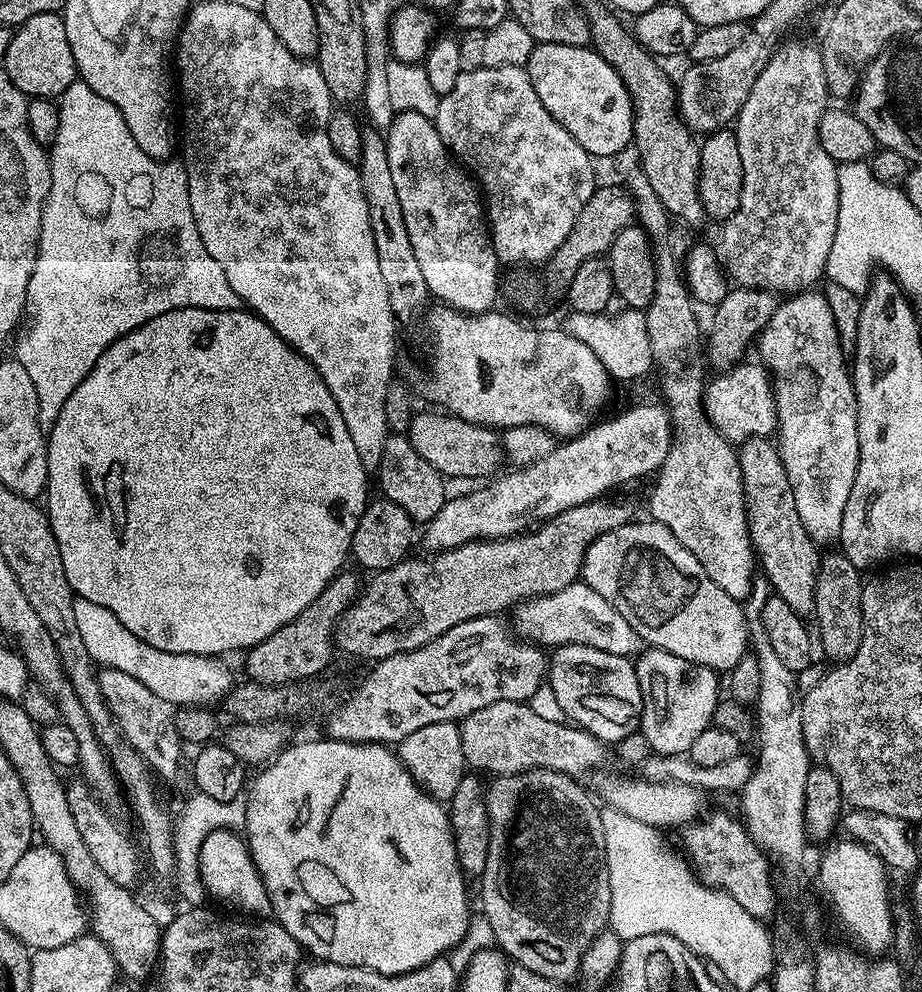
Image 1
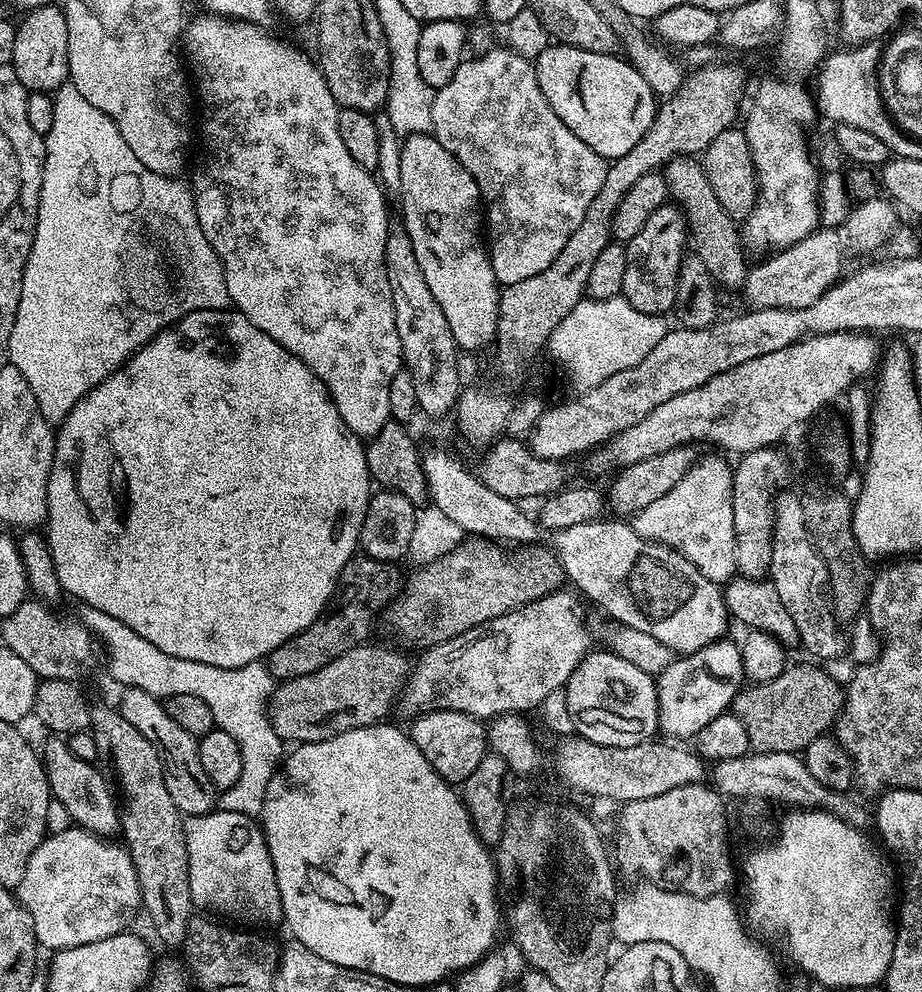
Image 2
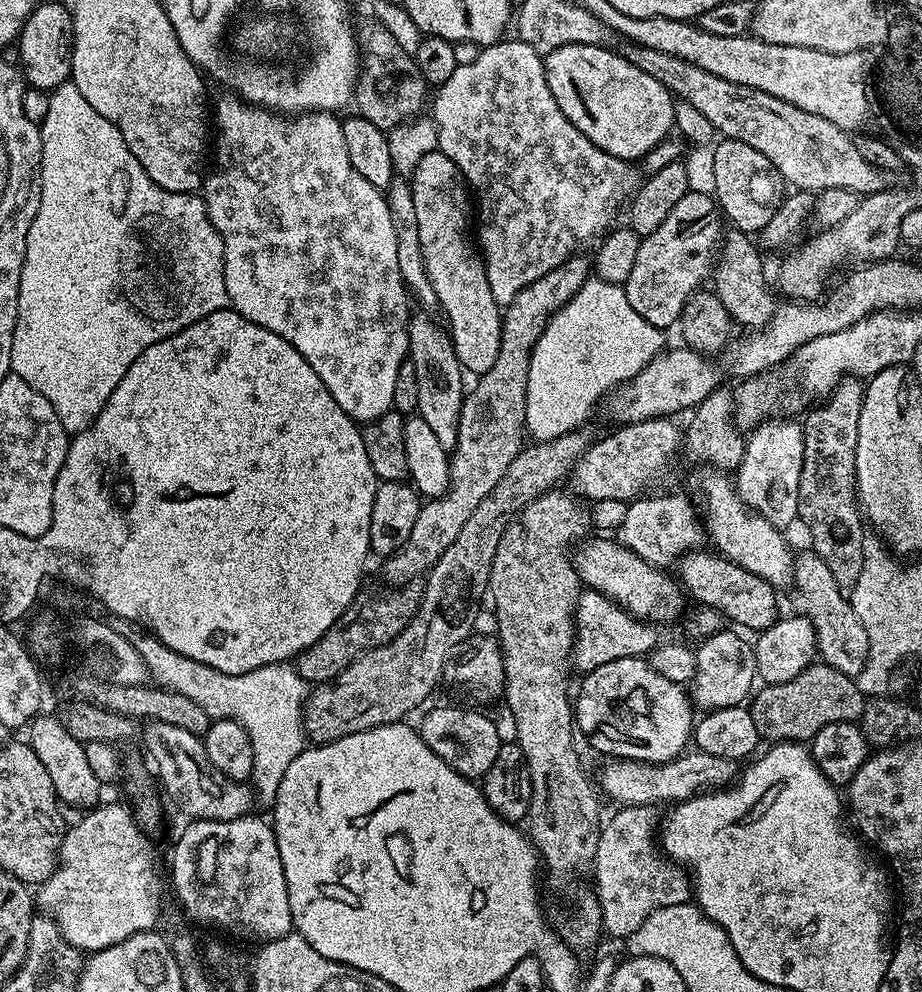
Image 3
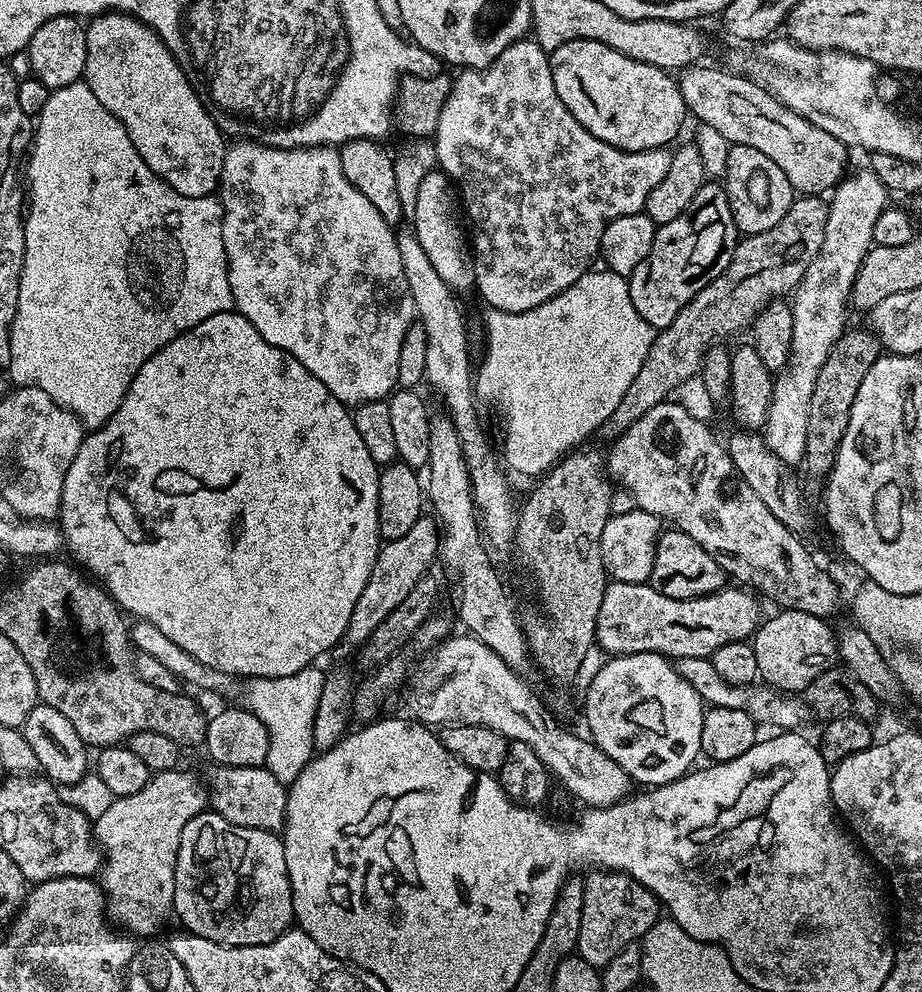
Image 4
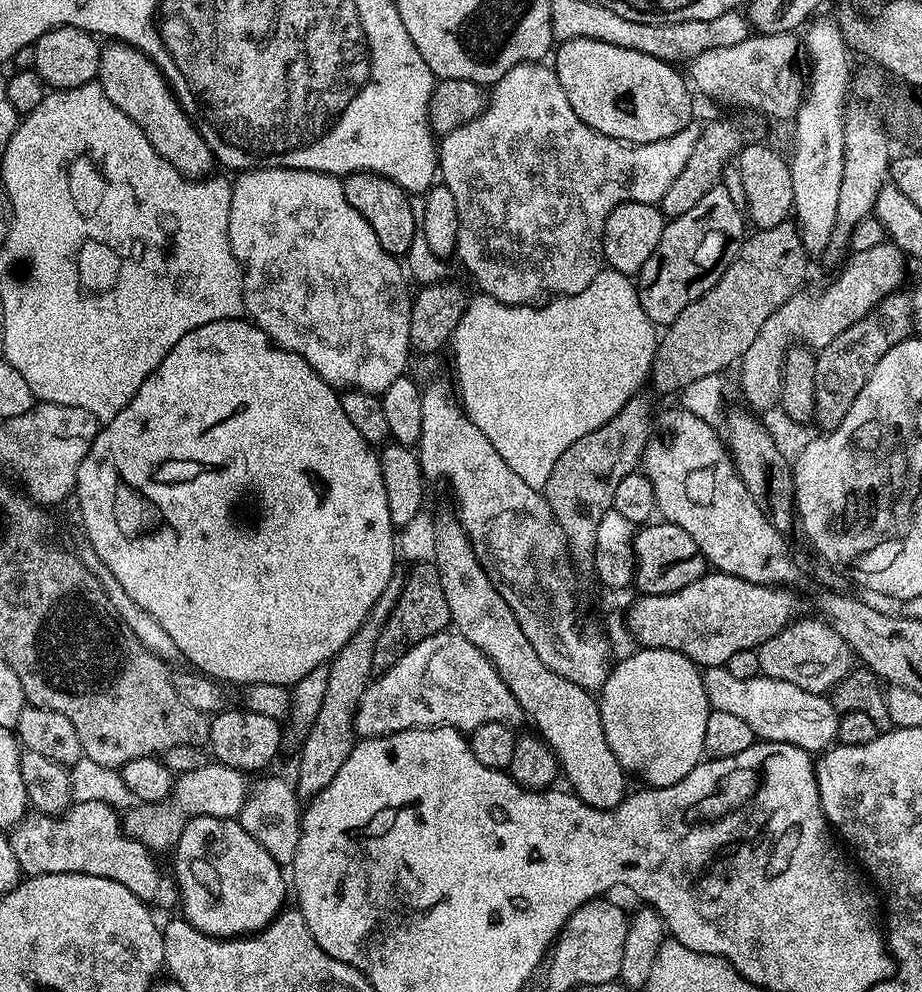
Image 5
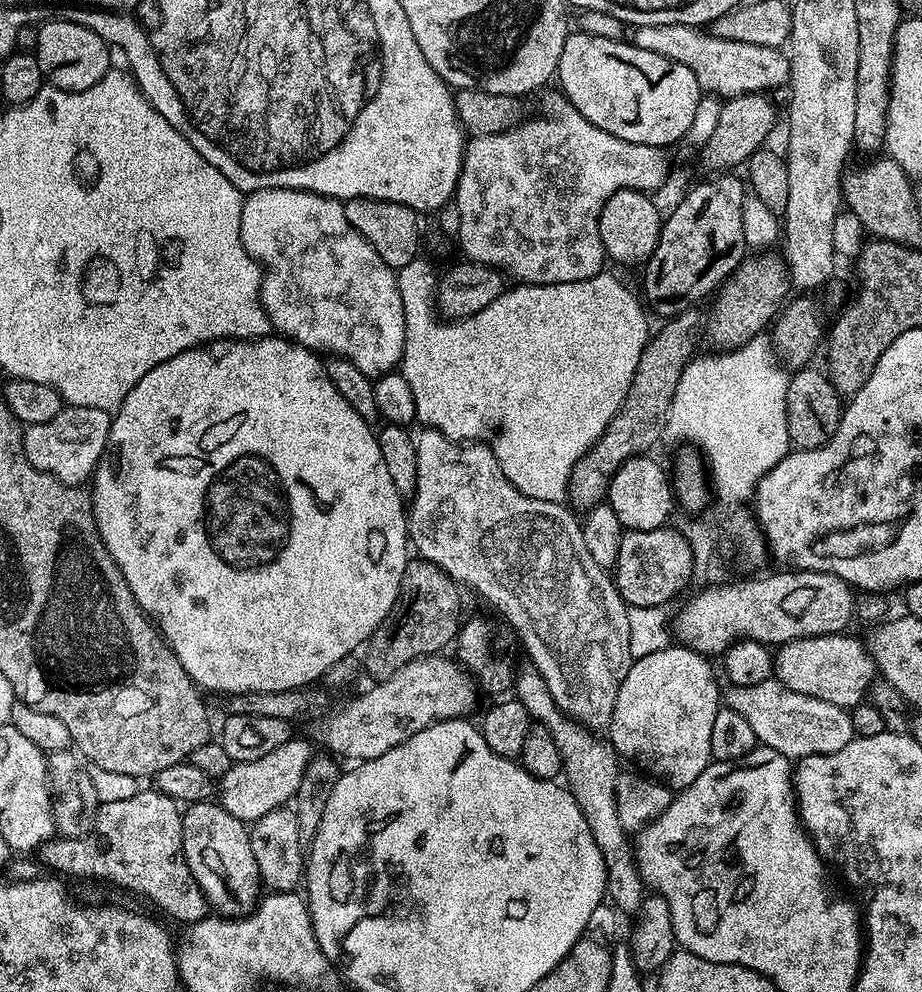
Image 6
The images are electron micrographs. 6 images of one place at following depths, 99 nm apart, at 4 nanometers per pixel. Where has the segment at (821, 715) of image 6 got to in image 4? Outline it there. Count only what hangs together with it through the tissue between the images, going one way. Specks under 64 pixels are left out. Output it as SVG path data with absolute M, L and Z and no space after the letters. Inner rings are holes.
M709 657L682 658L676 660L675 665L677 674L682 678L686 678L686 682L690 682L690 686L694 686L694 690L698 690L698 694L704 699L704 703L708 708L746 710L746 714L750 714L750 718L754 718L756 725L764 726L764 724L769 724L770 727L776 728L772 730L799 729L801 727L799 724L804 720L804 712L806 716L806 704L803 699L792 694L778 692L775 688L769 688L763 682L753 682L751 684L726 682L718 674L718 670L714 670Z

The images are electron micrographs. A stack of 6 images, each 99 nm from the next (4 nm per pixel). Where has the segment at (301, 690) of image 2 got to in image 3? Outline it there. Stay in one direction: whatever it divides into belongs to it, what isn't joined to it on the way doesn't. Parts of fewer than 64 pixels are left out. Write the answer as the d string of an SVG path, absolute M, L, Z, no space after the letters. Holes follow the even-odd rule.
M581 426L553 440L532 442L521 448L514 462L506 466L506 474L498 478L498 486L494 486L494 490L490 490L490 494L482 498L478 510L474 510L474 514L466 518L462 530L458 530L458 538L454 538L454 542L446 546L442 558L438 558L438 562L434 562L434 566L428 569L424 580L424 597L416 616L408 623L406 630L402 630L402 634L398 634L398 638L394 638L388 644L363 652L331 682L313 687L309 691L308 700L304 704L304 734L313 745L329 744L338 738L346 738L350 734L358 734L378 726L399 724L435 690L440 675L443 672L445 675L449 667L448 655L464 639L467 641L473 635L472 615L476 612L476 595L479 592L482 594L488 592L490 566L494 562L494 550L498 550L502 534L531 500L544 492L553 491L557 487L556 480L563 481L572 471L578 458L582 458L582 454L590 450L592 443L598 439L597 433L592 433L590 429L591 427Z

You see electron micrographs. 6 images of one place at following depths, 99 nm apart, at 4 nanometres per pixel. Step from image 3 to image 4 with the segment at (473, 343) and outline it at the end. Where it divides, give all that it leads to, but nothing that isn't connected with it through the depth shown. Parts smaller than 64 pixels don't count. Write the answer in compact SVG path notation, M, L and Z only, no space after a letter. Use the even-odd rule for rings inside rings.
M434 170L426 174L426 178L422 178L422 187L418 189L418 203L410 213L410 226L415 230L418 242L422 242L422 250L426 250L430 263L442 277L442 282L446 282L446 286L450 286L457 294L468 291L471 293L476 286L476 275L470 236L462 219L457 189L443 172Z

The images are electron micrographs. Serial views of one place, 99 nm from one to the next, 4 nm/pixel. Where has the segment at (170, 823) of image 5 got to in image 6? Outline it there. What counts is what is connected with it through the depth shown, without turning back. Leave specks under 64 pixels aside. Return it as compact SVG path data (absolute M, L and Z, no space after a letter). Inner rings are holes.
M293 738L278 746L278 750L262 754L262 758L233 763L232 768L219 777L218 802L227 812L234 814L234 818L245 822L262 818L262 814L275 808L283 808L295 797L302 774L306 774L306 766L313 755L313 745L307 739Z

